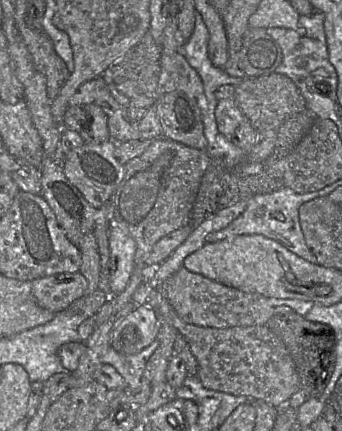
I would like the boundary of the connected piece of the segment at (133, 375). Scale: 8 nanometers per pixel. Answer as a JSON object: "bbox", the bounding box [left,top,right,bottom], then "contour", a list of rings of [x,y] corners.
{"bbox":[102,339,159,390],"contour":[[[156,339],[148,347],[135,355],[123,355],[109,347],[102,358],[102,363],[113,366],[122,375],[127,383],[128,390],[136,390],[141,385],[149,359],[158,346],[159,341]]]}

